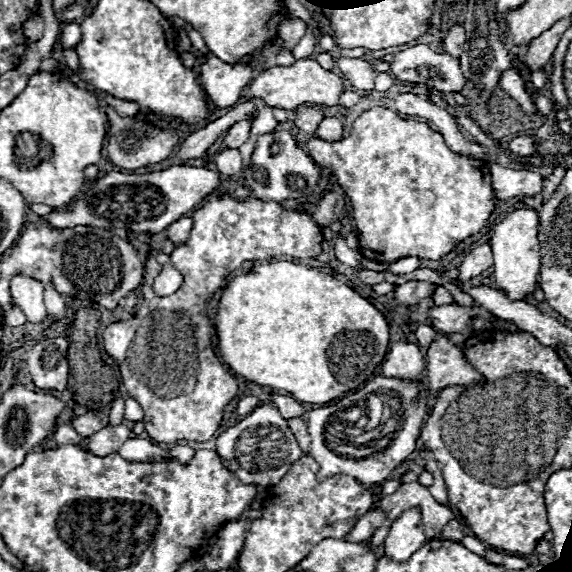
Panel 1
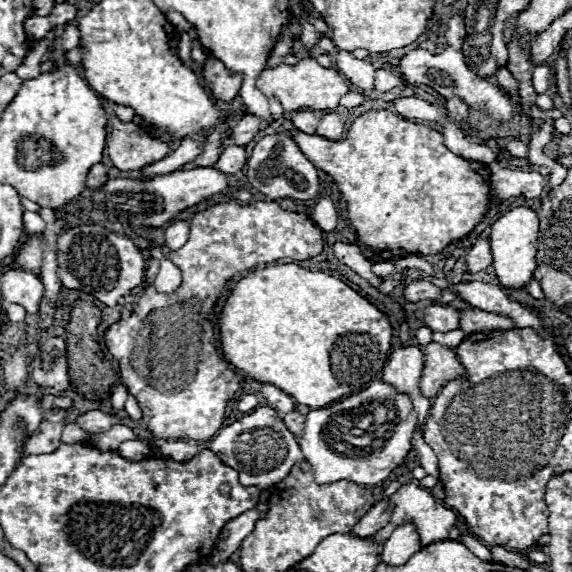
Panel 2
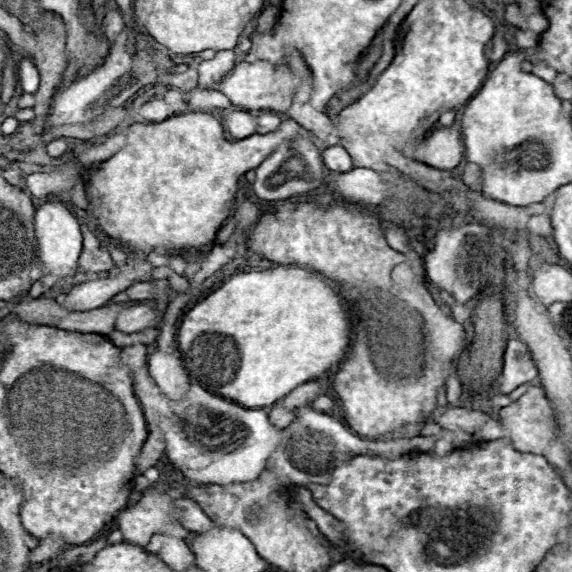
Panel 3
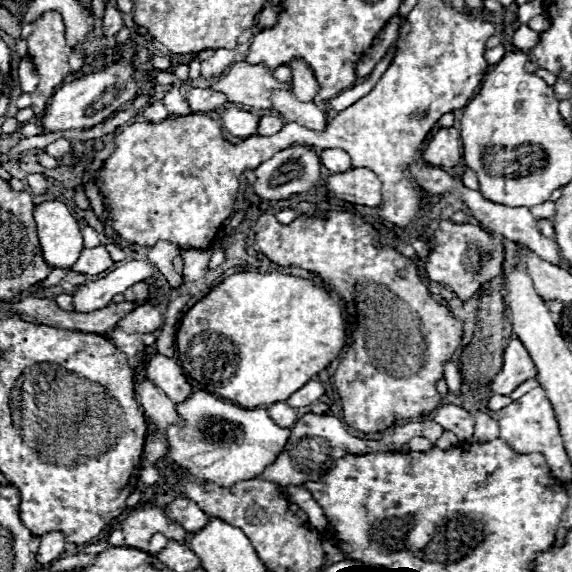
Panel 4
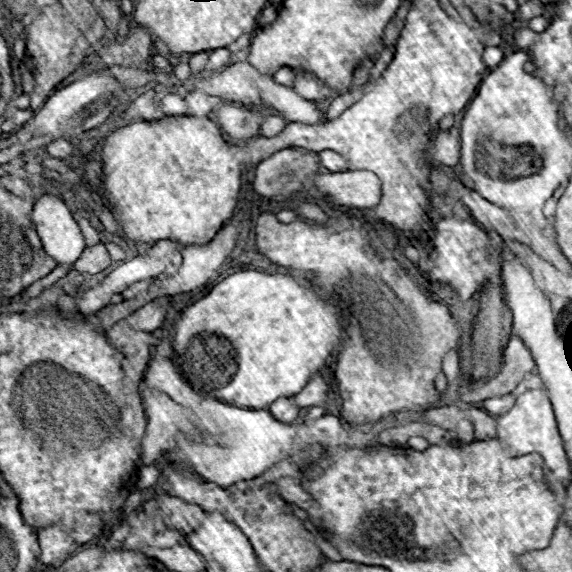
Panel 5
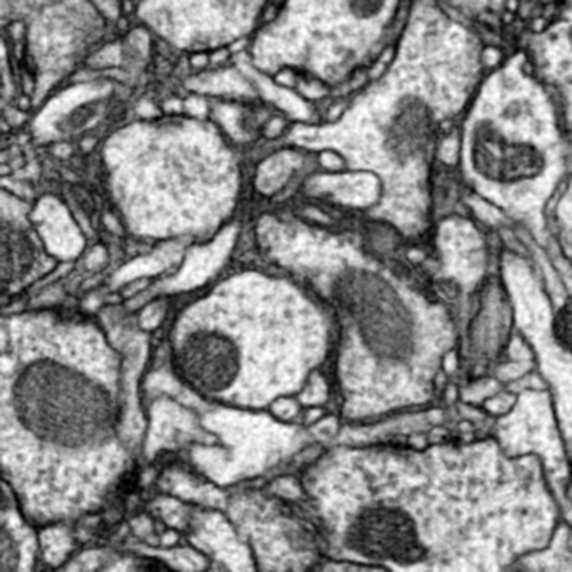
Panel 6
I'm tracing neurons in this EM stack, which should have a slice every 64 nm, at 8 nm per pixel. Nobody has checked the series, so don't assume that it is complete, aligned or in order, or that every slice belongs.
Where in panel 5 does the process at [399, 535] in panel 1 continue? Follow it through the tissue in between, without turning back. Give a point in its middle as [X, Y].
[182, 559]

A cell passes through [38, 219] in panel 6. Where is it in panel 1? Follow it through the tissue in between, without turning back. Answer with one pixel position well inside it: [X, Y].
[514, 241]

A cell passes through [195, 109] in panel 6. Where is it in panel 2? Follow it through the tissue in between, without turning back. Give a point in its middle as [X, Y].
[352, 99]

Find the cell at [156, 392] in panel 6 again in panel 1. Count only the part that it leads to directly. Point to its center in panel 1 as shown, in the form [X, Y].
[404, 362]

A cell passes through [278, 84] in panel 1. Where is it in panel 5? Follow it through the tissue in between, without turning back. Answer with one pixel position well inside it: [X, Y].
[237, 83]

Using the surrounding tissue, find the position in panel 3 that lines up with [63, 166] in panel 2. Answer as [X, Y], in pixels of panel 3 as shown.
[508, 166]

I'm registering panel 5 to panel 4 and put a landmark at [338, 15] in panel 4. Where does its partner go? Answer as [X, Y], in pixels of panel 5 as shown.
[338, 15]

